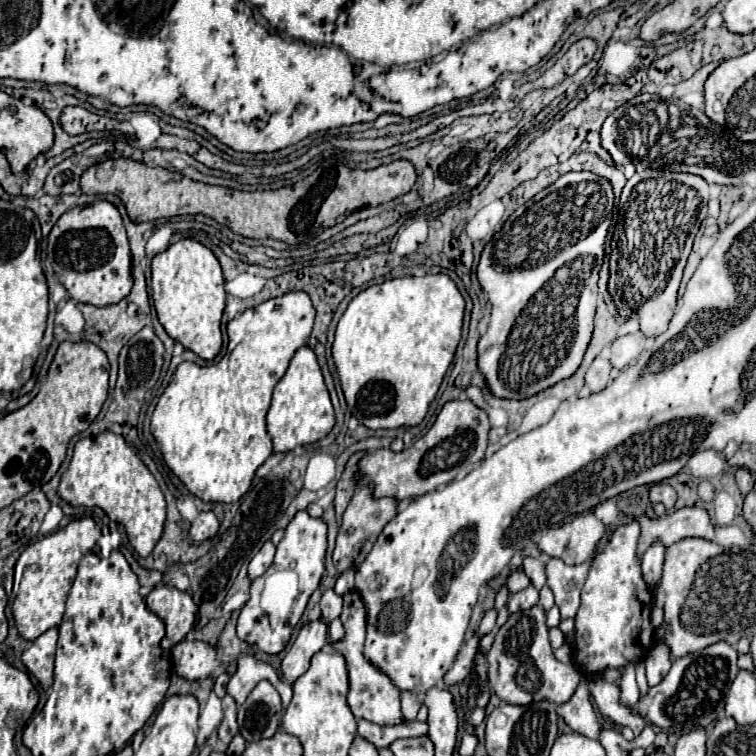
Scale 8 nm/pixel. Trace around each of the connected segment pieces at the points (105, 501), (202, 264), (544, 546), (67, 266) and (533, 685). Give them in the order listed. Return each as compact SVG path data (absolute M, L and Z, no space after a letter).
M109 430L75 444L67 474L59 484L59 496L71 506L99 506L105 510L109 520L125 526L131 546L143 558L153 552L163 534L167 504L157 480L137 458L125 438Z
M185 238L171 244L165 252L157 254L151 264L151 292L159 322L173 340L205 360L213 360L223 344L221 314L227 296L223 284L219 260L197 240Z
M587 512L563 526L549 528L539 540L539 550L547 556L561 558L565 564L581 564L595 554L595 546L605 532L605 524L593 512Z
M101 200L65 212L49 234L47 256L59 282L67 288L69 298L75 302L109 306L121 302L131 292L133 276L129 240L121 214L111 202Z
M541 606L515 612L495 634L493 646L487 652L489 684L493 692L507 704L527 706L531 702L549 700L551 704L565 704L577 690L581 672L575 666L565 666L553 656L549 634L545 626L545 610Z

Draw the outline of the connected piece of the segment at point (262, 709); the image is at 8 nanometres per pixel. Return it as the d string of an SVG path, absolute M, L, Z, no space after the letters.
M261 680L247 696L247 700L239 706L237 720L239 720L241 736L247 742L275 736L281 714L283 708L281 708L279 692L271 686L271 682Z

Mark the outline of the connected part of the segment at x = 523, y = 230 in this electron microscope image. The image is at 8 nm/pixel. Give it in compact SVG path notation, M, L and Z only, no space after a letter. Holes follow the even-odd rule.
M587 170L567 172L527 204L519 206L503 230L485 246L477 278L493 310L489 330L479 340L479 368L495 396L523 400L573 376L579 368L593 332L593 314L599 302L597 280L605 256L605 238L613 222L613 202L615 194L607 178ZM557 272L561 272L561 280L553 280Z

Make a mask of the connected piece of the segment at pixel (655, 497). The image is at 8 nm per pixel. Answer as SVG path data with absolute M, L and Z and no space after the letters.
M659 482L659 484L653 484L653 486L649 488L649 500L651 500L653 504L663 502L667 510L671 510L671 508L673 508L675 498L677 498L677 494L675 494L675 490L673 490L669 484Z

